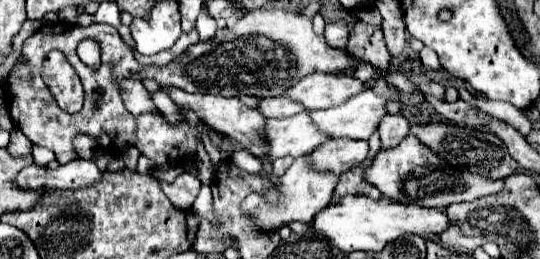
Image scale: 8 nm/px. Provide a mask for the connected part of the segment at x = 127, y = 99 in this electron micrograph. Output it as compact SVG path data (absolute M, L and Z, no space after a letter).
M124 80L122 82L122 100L124 100L124 106L128 108L128 112L132 112L134 116L158 110L140 80Z

